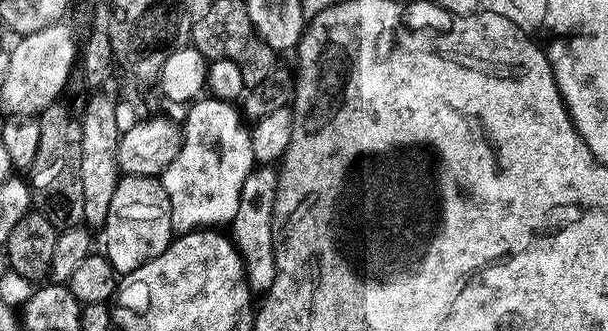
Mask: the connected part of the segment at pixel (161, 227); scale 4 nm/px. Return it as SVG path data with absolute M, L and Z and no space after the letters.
M136 174L119 176L112 203L108 203L108 219L104 230L104 256L118 275L136 271L136 267L144 267L144 263L156 259L156 255L164 252L175 236L168 191L164 191L161 180L152 183L152 176L148 176L148 183L132 183L132 179L136 179Z

